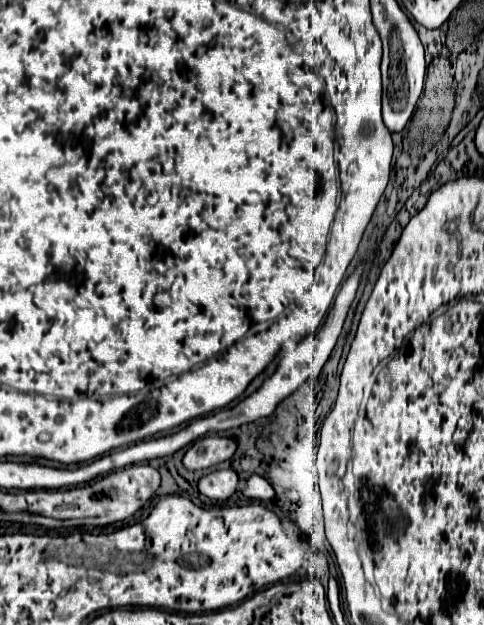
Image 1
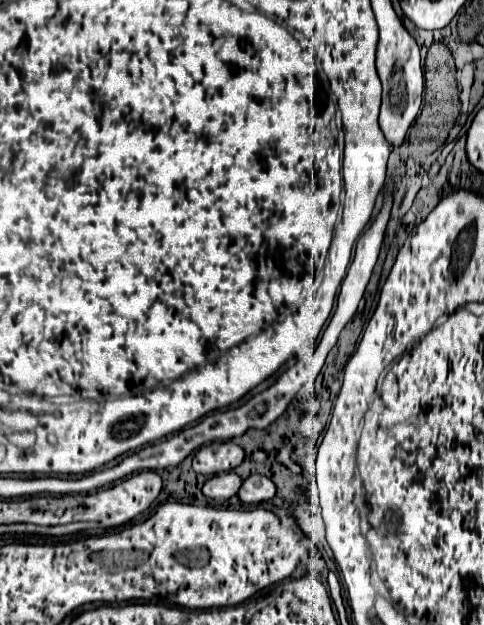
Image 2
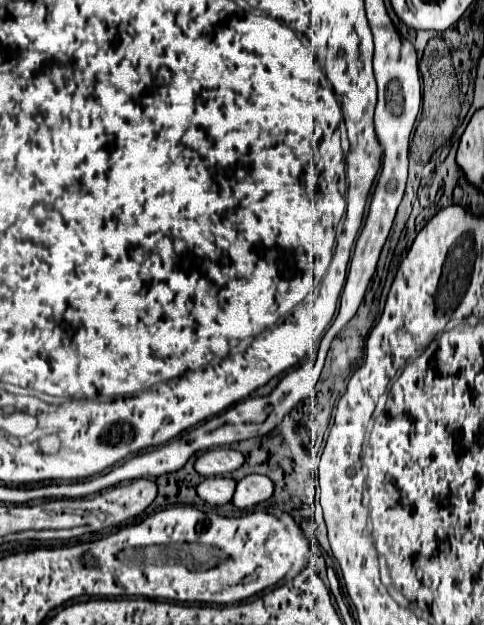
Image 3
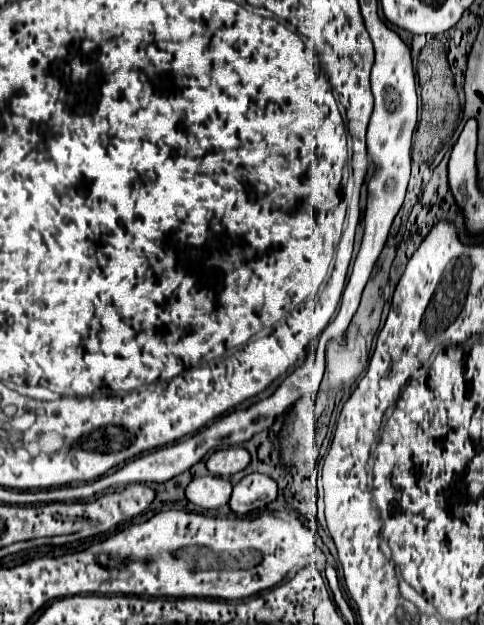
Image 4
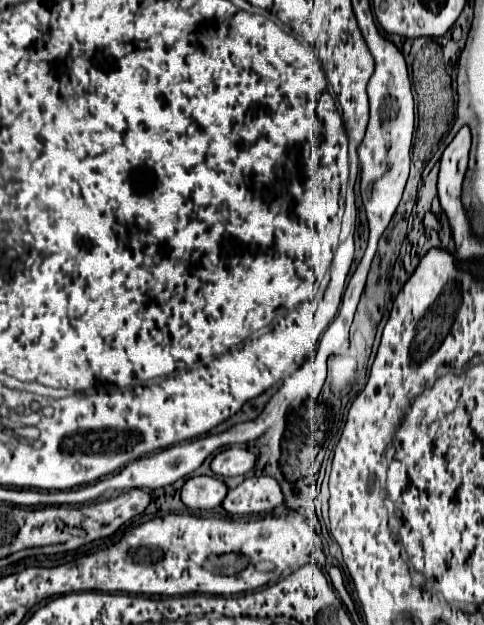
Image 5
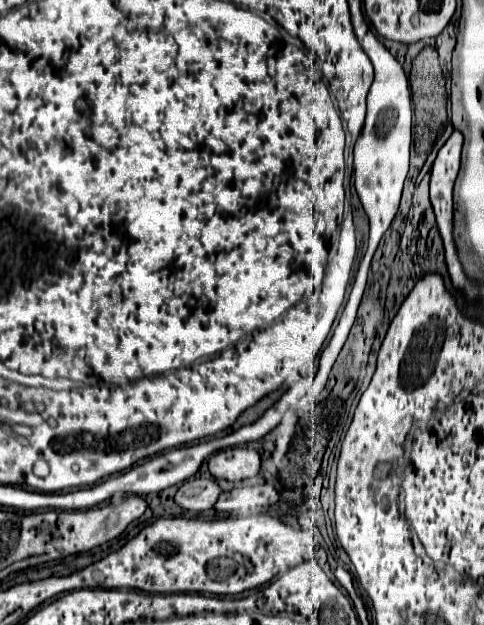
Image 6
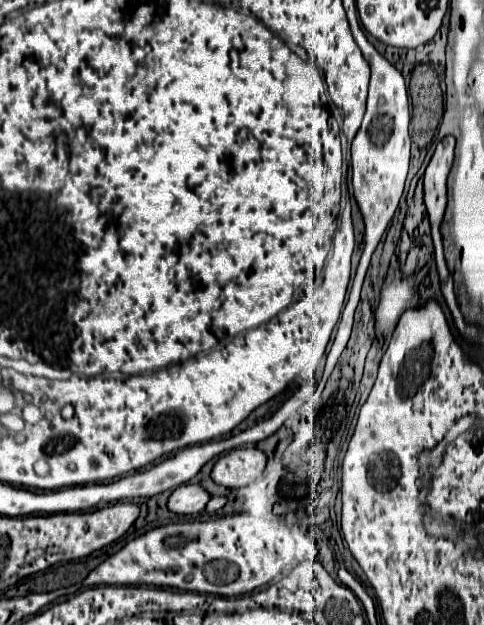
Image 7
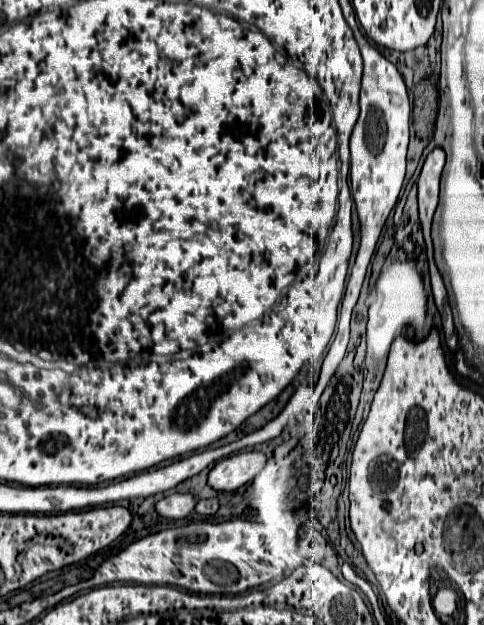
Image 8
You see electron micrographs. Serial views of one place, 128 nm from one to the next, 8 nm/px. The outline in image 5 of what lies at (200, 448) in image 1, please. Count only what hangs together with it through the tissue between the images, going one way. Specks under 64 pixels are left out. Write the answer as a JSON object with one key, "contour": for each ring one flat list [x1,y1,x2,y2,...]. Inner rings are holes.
{"contour":[[230,446,220,450,214,458,212,458,212,472,216,476,242,476,246,472,250,472,254,468,256,456,240,446]]}

